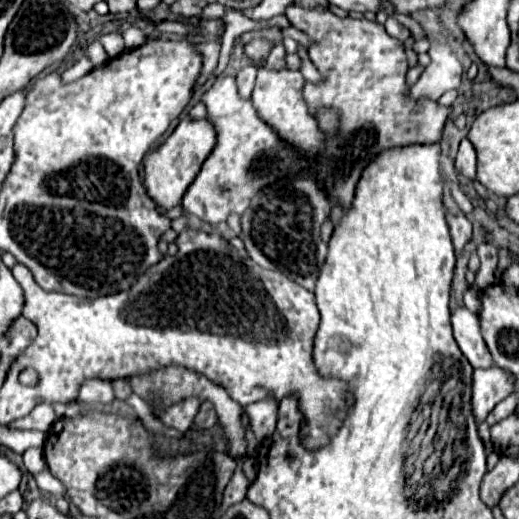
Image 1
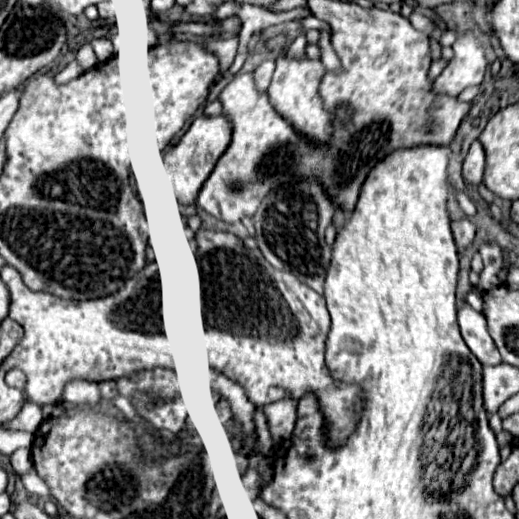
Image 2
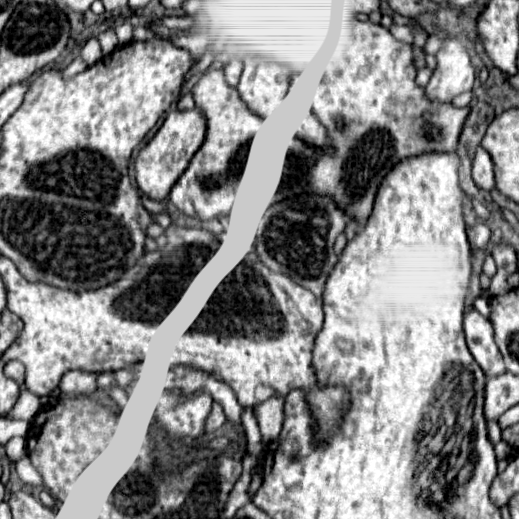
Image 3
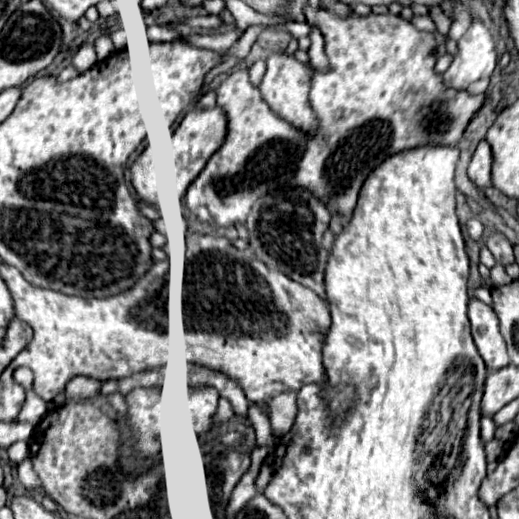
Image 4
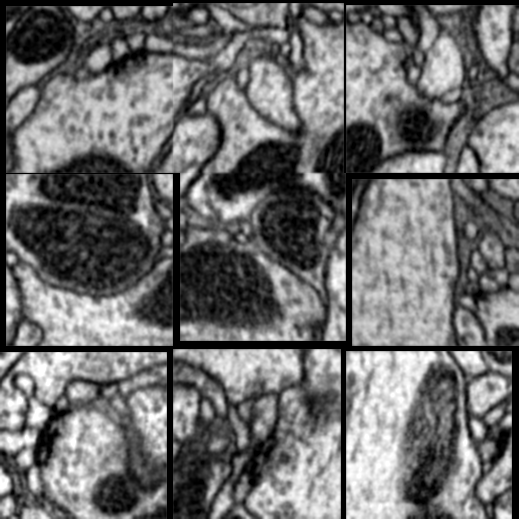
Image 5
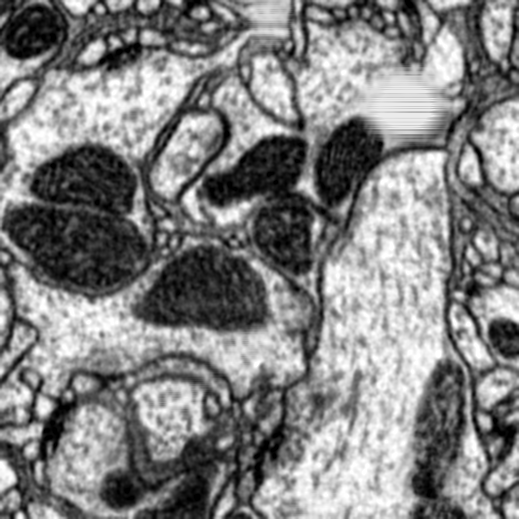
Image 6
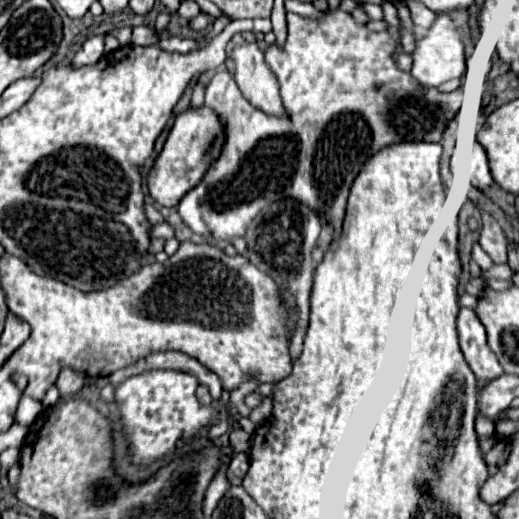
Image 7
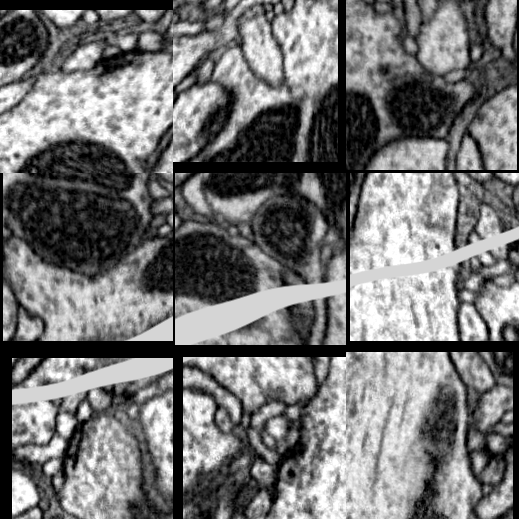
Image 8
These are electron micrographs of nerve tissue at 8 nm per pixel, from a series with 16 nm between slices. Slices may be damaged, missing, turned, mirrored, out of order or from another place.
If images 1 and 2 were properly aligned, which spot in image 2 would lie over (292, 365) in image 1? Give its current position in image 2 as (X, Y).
(308, 367)

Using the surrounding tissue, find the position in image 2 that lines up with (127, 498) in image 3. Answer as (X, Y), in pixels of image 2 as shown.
(103, 492)

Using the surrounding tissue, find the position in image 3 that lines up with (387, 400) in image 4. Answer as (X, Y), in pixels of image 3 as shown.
(381, 405)

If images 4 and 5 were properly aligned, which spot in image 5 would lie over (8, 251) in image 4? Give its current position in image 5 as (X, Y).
(27, 251)

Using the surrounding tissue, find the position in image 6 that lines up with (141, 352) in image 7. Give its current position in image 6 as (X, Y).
(150, 355)

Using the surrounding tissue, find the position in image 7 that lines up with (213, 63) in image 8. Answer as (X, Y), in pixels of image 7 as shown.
(205, 86)

